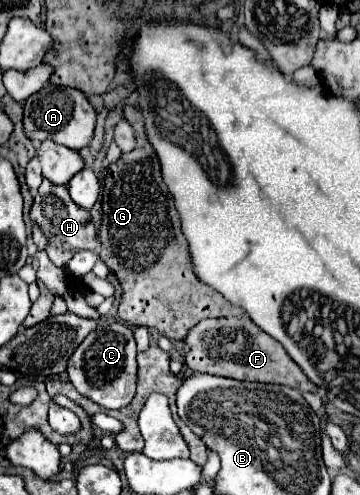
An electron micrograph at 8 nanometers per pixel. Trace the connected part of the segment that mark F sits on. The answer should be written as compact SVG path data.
M248 316L240 318L214 318L214 320L202 320L194 330L190 330L190 336L186 342L186 366L194 372L214 374L214 376L226 376L236 380L250 380L250 382L276 382L294 386L298 390L316 392L318 386L308 380L308 376L302 372L302 368L288 356L284 346L262 332Z

